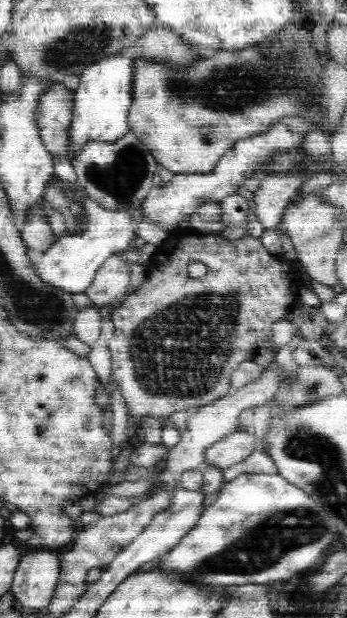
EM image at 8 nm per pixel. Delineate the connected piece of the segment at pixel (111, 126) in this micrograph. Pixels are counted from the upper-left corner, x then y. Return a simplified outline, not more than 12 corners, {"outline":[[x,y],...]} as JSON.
{"outline":[[120,53],[79,76],[68,161],[90,141],[131,131],[130,58]]}

